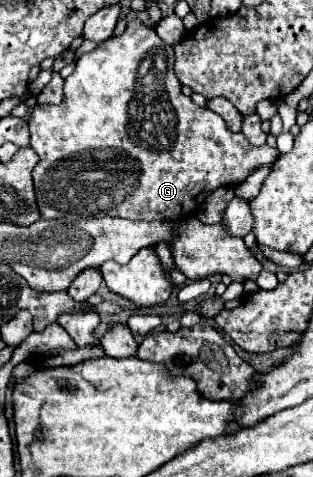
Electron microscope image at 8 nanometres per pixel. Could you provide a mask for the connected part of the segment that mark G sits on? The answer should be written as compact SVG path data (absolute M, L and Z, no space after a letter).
M129 22L127 30L121 36L113 36L109 40L105 40L103 44L99 44L93 52L83 54L77 60L77 68L75 72L65 78L65 98L61 104L53 106L53 104L37 104L31 114L29 114L29 130L31 130L31 148L37 152L39 156L39 164L33 170L33 182L35 182L35 196L37 196L37 206L41 212L43 220L85 220L85 218L105 218L105 216L117 216L117 218L127 218L127 220L169 220L169 218L181 218L189 212L195 212L202 202L219 186L239 186L253 168L263 166L263 164L271 164L277 160L279 152L277 148L271 148L269 144L263 146L251 146L247 142L247 138L243 138L241 132L231 132L227 128L227 124L223 122L223 118L207 108L201 108L197 104L193 104L193 100L189 96L185 96L181 92L181 82L175 78L173 72L173 48L169 44L165 44L155 30L151 30L149 26L141 24L141 22Z

